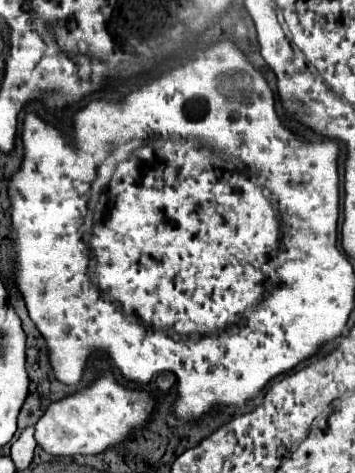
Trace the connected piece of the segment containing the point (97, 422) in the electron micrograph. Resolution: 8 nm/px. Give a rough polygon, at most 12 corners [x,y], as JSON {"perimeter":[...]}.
{"perimeter":[[110,373],[36,423],[50,455],[98,455],[148,423],[148,391]]}

